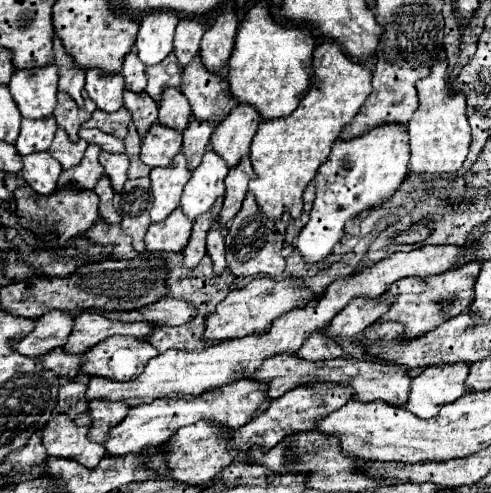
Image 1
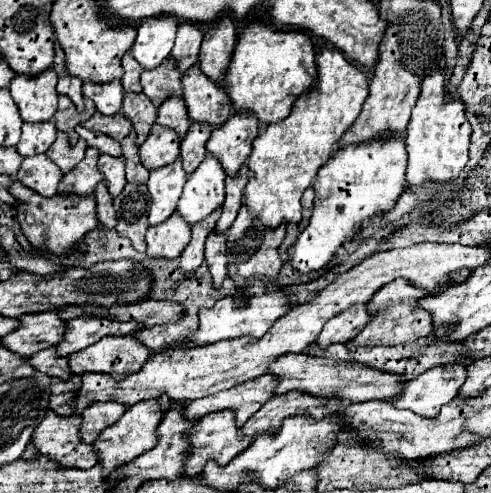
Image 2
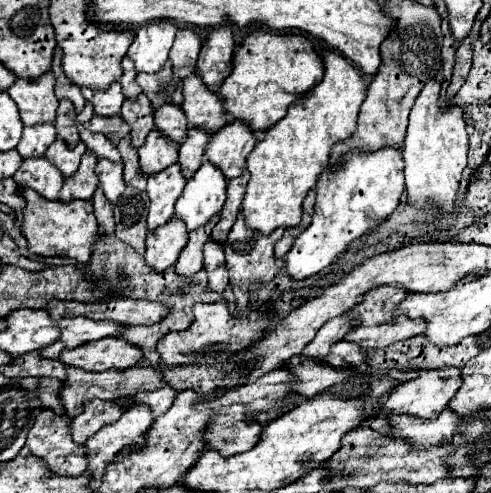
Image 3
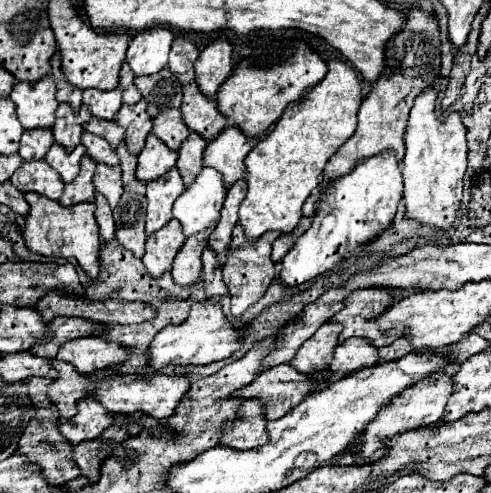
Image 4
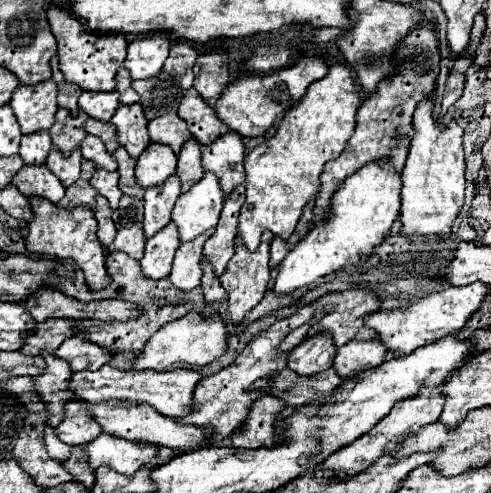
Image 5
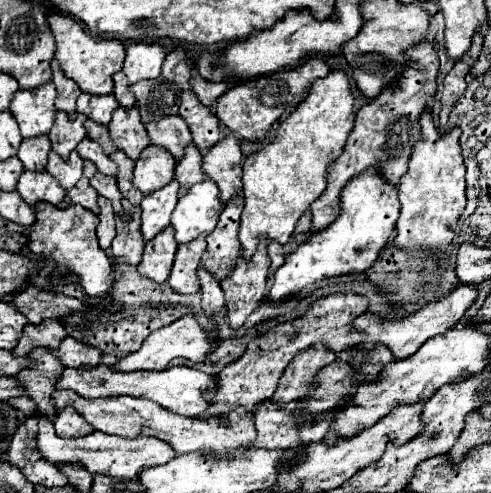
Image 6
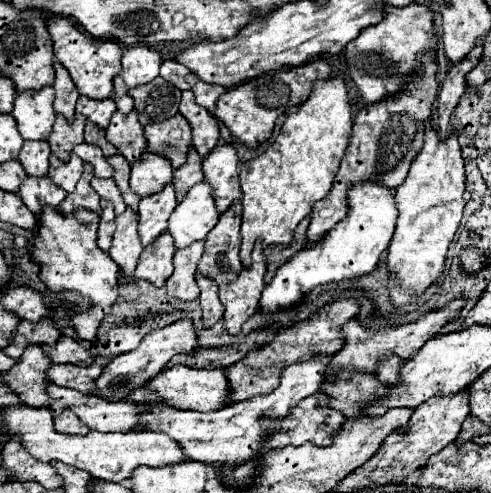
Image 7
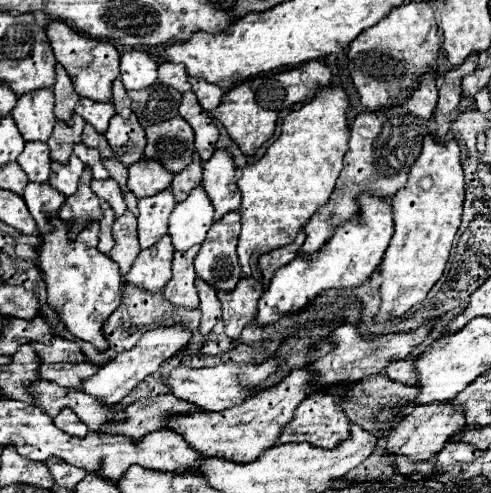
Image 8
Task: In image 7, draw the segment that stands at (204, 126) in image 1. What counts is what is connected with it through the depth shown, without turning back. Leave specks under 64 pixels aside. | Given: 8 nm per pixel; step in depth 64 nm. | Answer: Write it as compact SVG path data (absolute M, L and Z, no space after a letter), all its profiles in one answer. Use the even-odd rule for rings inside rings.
M190 148L188 150L188 160L180 168L174 170L174 180L172 182L174 182L174 188L176 188L178 200L182 200L188 194L188 190L202 180L204 180L202 156L194 148Z

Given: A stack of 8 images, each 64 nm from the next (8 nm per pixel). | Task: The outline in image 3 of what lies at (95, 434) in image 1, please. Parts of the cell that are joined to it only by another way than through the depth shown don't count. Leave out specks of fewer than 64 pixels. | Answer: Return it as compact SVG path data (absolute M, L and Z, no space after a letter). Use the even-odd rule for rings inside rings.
M92 400L92 404L86 404L84 412L78 414L70 428L72 436L76 438L78 444L84 444L90 436L94 436L100 428L116 422L122 416L122 406L116 402L104 402L104 400Z

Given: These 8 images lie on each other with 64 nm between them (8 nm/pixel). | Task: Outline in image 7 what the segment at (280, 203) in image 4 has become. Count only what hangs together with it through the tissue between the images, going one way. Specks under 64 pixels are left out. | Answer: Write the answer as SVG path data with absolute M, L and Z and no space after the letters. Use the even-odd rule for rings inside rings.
M342 78L316 80L308 100L298 112L288 114L278 138L266 152L242 164L242 264L250 264L250 254L256 240L262 244L288 244L298 222L312 212L312 204L322 200L330 188L334 174L340 166L340 158L348 148L352 132L352 110L348 88Z

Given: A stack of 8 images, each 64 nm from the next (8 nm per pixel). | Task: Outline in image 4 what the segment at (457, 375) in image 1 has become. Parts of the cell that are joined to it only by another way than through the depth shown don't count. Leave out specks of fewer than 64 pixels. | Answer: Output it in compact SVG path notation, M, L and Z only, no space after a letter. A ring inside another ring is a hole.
M444 370L434 372L432 376L426 376L424 380L418 380L416 384L404 388L404 392L396 394L388 402L388 406L372 420L372 424L368 424L368 430L364 432L364 452L360 452L360 456L342 456L340 464L352 466L352 464L364 464L364 462L368 464L368 460L378 460L384 454L384 444L382 444L384 438L402 434L406 430L414 430L418 426L428 426L440 420L444 416L444 408L452 392L454 392L454 380Z

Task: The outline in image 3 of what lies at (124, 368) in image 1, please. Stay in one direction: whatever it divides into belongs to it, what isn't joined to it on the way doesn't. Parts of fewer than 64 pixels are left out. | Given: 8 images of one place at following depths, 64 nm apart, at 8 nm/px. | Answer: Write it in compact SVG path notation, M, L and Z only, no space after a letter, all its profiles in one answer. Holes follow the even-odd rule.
M102 338L92 344L82 344L74 350L64 350L60 360L66 366L82 368L88 372L102 370L128 370L142 360L144 352L124 338Z

